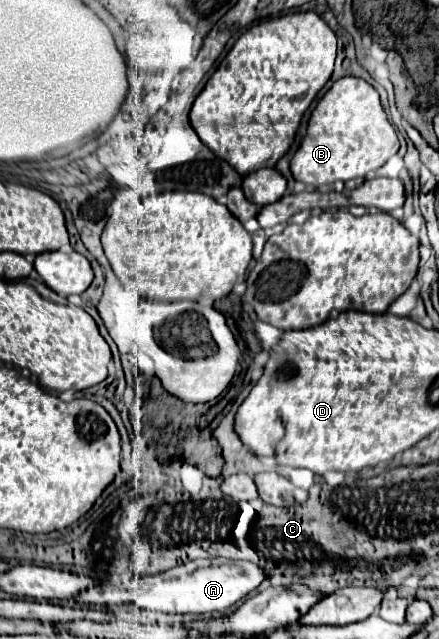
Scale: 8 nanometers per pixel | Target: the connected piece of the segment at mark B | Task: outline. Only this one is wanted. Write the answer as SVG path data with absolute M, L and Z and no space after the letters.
M345 76L345 78L339 78L327 90L327 94L319 100L315 110L311 112L307 134L305 134L299 150L295 152L295 156L291 160L291 172L293 172L295 180L299 180L307 186L333 184L337 180L345 182L351 178L363 178L371 170L381 168L393 154L397 154L397 150L399 150L399 138L397 138L393 124L387 118L387 112L381 106L378 92L371 84L367 84L361 78Z

